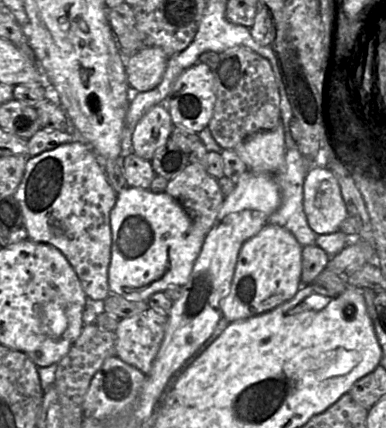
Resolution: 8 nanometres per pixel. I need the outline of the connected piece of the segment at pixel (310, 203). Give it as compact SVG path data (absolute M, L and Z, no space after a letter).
M312 166L303 184L303 210L310 228L318 235L339 231L341 223L349 216L337 177L327 166Z

